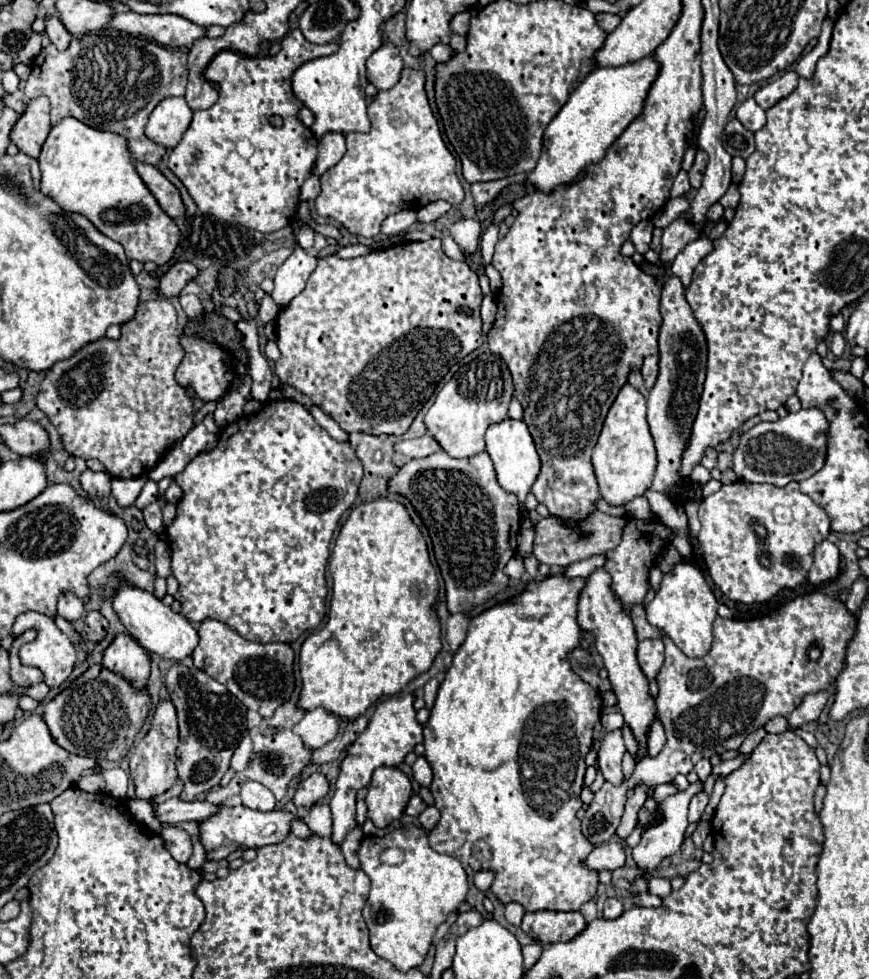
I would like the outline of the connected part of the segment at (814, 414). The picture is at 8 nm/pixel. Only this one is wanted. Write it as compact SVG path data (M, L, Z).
M808 408L790 412L776 422L760 422L752 430L740 436L740 444L734 452L734 466L732 470L740 480L746 482L766 482L772 486L786 486L790 482L808 480L816 474L828 454L828 430L830 422L820 408Z

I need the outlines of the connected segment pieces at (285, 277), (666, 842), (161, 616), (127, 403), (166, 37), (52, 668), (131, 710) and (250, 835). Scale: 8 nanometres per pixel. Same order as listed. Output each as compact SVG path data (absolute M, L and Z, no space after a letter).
M300 246L294 248L292 256L278 268L274 276L274 292L272 298L278 306L278 310L284 310L290 306L290 302L304 290L308 276L317 266L317 258L307 255Z
M698 780L698 782L694 782L694 784L690 784L686 790L682 790L682 792L676 792L676 794L672 794L672 796L668 796L660 806L658 806L658 820L652 824L652 826L648 826L646 830L644 830L644 834L642 834L642 840L638 842L638 846L632 850L632 856L634 856L634 860L636 860L636 864L640 866L640 868L656 868L664 858L668 858L668 856L672 856L672 854L676 854L678 850L680 850L680 846L682 846L682 842L684 842L684 832L686 832L686 828L688 828L688 804L690 804L690 800L692 800L692 796L696 796L698 792L702 792L704 790L704 782L702 780Z
M122 586L114 598L114 610L116 614L120 616L120 622L128 628L128 632L138 640L138 644L152 652L152 654L158 654L162 658L168 658L168 660L184 660L188 658L194 648L198 646L200 642L200 636L198 632L192 628L192 624L182 618L180 614L172 612L168 606L164 606L158 598L154 598L154 594L150 592L144 592L140 588L128 588L128 586Z
M158 296L158 298L152 298L152 300L142 302L142 304L138 306L136 316L134 316L130 322L126 322L126 324L122 326L122 336L120 336L120 340L100 338L100 340L96 340L96 342L90 342L90 344L86 344L82 350L78 350L72 358L62 360L62 362L54 364L54 366L48 370L46 378L44 378L42 384L40 384L40 390L38 390L38 396L36 396L36 406L50 418L50 422L54 424L54 428L58 430L58 434L62 436L64 448L66 448L68 454L80 456L80 458L84 458L84 460L98 458L98 460L104 464L106 472L108 472L112 478L138 478L138 476L142 476L142 474L148 474L148 472L158 464L160 456L164 456L164 454L168 452L166 448L170 448L170 444L172 444L174 440L186 436L186 432L194 426L194 422L192 422L194 410L192 410L192 400L190 400L190 396L188 396L186 390L184 390L182 386L178 386L176 380L174 380L174 372L176 372L176 368L178 368L178 364L182 362L182 356L184 356L182 346L180 346L180 342L178 342L178 336L180 336L180 328L178 328L178 324L176 324L176 310L174 310L174 306L172 306L166 298L160 298L160 296Z
M126 12L126 14L116 14L110 20L110 26L126 34L132 34L132 36L146 36L158 42L160 46L186 48L186 50L190 50L196 40L206 36L204 26L198 26L174 14L144 16L136 12Z
M24 612L24 614L20 614L13 625L12 635L18 637L28 629L38 630L38 636L36 636L36 640L32 640L32 642L28 642L28 644L24 644L20 648L20 662L24 666L38 668L44 674L44 682L50 688L58 688L70 676L70 672L72 672L72 668L76 664L76 658L78 658L76 656L76 648L68 640L68 636L62 634L56 628L56 624L52 622L52 618L50 616L44 616L40 612Z
M98 664L90 666L54 700L46 702L42 718L50 730L52 740L70 754L94 756L98 760L122 760L134 744L134 738L142 728L148 712L148 692L134 692L126 680L114 676L114 672Z
M222 806L218 814L214 814L210 820L200 824L200 840L202 840L210 860L222 860L238 848L246 850L246 848L260 848L260 846L282 842L290 834L292 820L294 820L294 816L286 810L258 812L258 810L250 810L246 806L236 806L236 808Z

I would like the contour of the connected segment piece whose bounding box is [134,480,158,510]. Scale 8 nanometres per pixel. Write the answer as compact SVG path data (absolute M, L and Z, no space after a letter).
M148 480L134 504L142 510L142 508L146 508L148 504L152 504L152 502L156 502L156 500L158 500L158 484L156 484L154 480Z

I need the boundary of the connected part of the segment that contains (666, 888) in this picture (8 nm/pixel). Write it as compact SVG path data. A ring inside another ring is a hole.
M650 878L648 880L648 892L654 896L668 896L672 892L668 878Z

